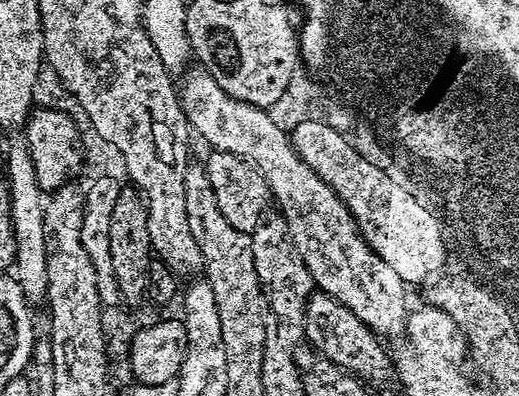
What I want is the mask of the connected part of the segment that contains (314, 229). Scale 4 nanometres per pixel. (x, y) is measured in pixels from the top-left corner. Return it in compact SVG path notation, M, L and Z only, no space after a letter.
M203 68L190 69L184 75L185 83L180 83L179 97L181 107L187 116L192 133L197 134L213 150L231 152L245 162L250 162L258 172L265 177L269 192L274 203L281 205L280 213L284 215L287 228L291 232L291 240L295 240L295 248L299 248L299 256L303 256L303 264L307 264L307 272L311 272L314 287L320 293L331 296L343 304L367 329L378 336L384 334L405 334L407 305L405 306L405 290L407 283L391 269L391 264L383 260L370 248L367 240L361 235L347 204L339 200L339 196L303 161L293 147L293 139L275 119L268 109L252 106L241 100L235 100L219 88L219 84Z

